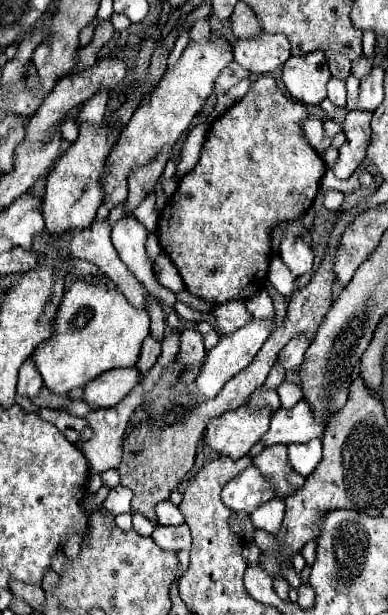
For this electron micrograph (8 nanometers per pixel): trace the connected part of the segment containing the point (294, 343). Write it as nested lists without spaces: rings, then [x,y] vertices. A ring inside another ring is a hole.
[[[296,336],[296,338],[292,338],[282,350],[280,350],[280,354],[278,354],[278,364],[288,372],[288,370],[292,370],[292,368],[298,368],[300,364],[302,364],[302,360],[304,360],[304,352],[306,352],[306,348],[308,348],[308,338],[306,336]]]

